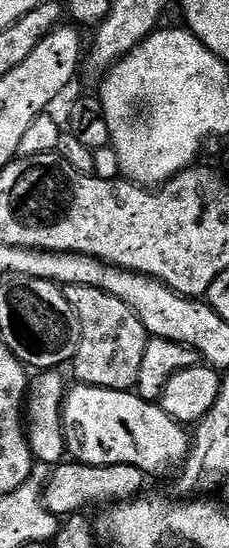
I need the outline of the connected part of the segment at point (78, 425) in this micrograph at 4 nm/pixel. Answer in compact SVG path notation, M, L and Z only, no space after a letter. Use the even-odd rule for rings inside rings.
M77 383L68 388L65 396L65 403L61 406L61 425L65 428L65 450L78 463L85 463L88 466L111 466L111 465L131 465L144 472L146 476L161 475L164 471L169 471L172 467L177 467L186 462L191 455L191 435L184 426L176 423L158 404L143 401L133 391L116 391L115 389L103 389L102 387L92 387L86 383Z

